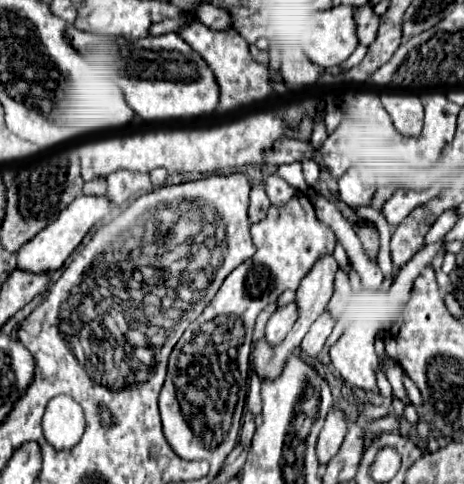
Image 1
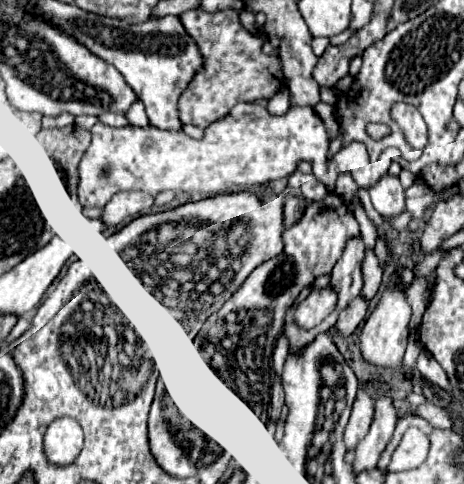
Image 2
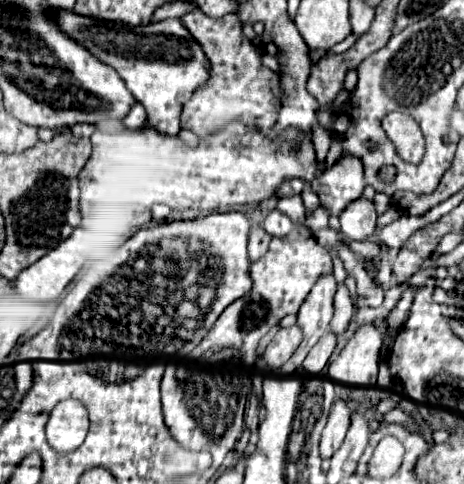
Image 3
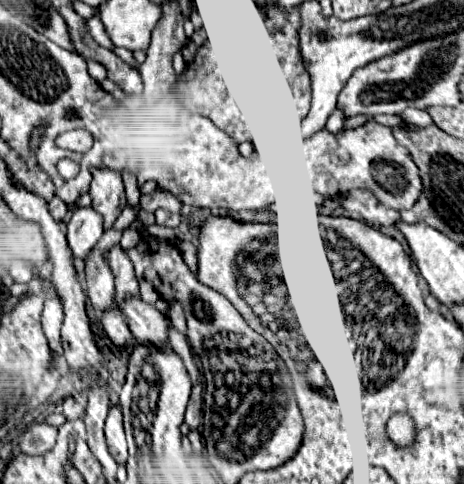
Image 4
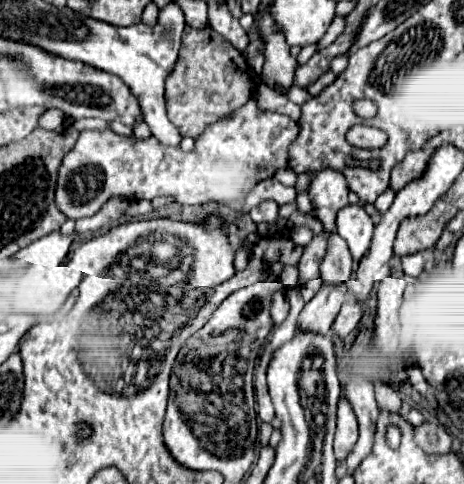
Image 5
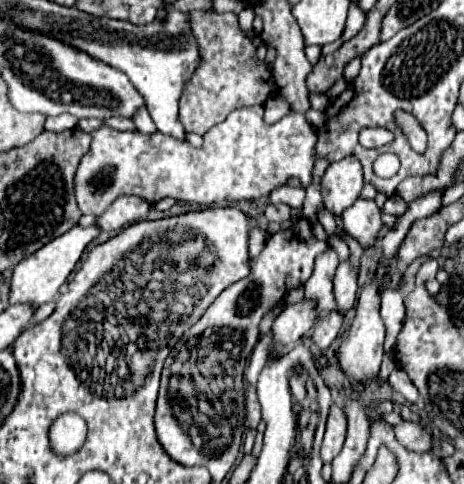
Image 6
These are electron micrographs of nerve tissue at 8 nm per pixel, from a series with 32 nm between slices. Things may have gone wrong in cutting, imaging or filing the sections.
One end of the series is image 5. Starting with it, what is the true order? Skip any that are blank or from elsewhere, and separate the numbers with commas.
5, 4, 6, 2, 3, 1

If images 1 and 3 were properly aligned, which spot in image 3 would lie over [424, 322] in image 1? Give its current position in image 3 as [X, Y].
[424, 339]

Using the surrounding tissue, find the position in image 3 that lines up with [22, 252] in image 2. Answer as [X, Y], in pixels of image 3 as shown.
[43, 246]

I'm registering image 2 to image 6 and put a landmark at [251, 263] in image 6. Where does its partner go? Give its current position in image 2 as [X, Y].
[283, 240]

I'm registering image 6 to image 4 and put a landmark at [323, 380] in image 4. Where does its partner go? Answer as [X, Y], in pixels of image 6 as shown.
[128, 377]

